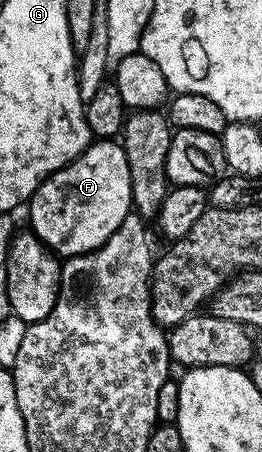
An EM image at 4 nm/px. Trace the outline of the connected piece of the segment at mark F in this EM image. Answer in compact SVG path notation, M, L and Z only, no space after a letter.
M96 140L77 159L49 175L30 199L30 230L54 254L73 258L96 251L132 212L130 165L116 140Z

